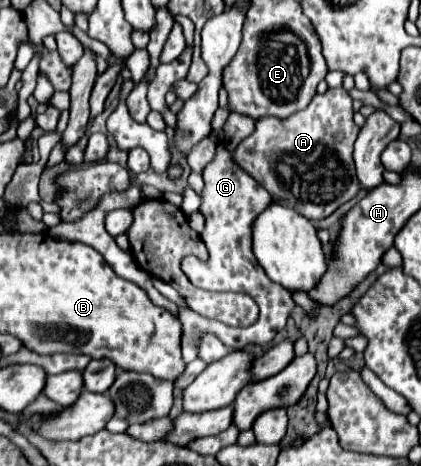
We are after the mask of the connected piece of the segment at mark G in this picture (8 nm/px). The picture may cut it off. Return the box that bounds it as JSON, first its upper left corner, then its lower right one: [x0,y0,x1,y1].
[179,145,295,363]

